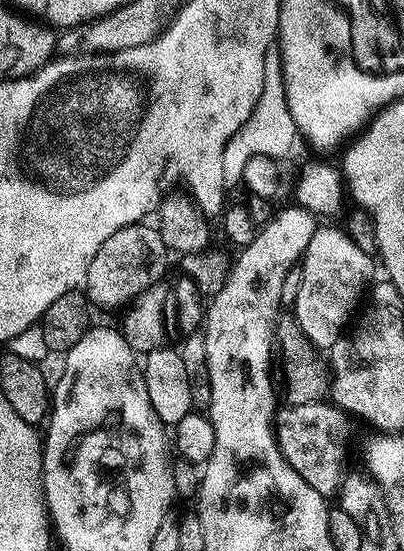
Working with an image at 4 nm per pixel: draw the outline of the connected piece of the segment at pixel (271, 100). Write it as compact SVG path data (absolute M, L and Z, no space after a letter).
M271 61L267 64L263 92L249 121L245 121L245 125L239 130L238 135L234 135L229 141L229 145L225 147L224 184L238 184L242 180L245 165L249 165L249 161L254 159L283 161L283 158L294 149L295 139L297 140L297 128L293 121L293 113L289 111L283 69L278 62Z

